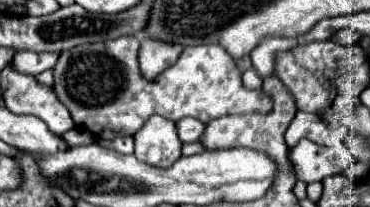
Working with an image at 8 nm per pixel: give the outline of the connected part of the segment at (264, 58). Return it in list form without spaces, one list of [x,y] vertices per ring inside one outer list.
[[[264,39],[262,45],[258,45],[258,49],[254,53],[250,53],[252,59],[252,67],[256,69],[256,73],[260,75],[260,79],[268,79],[272,75],[276,75],[276,57],[278,53],[290,51],[298,45],[296,39]]]

